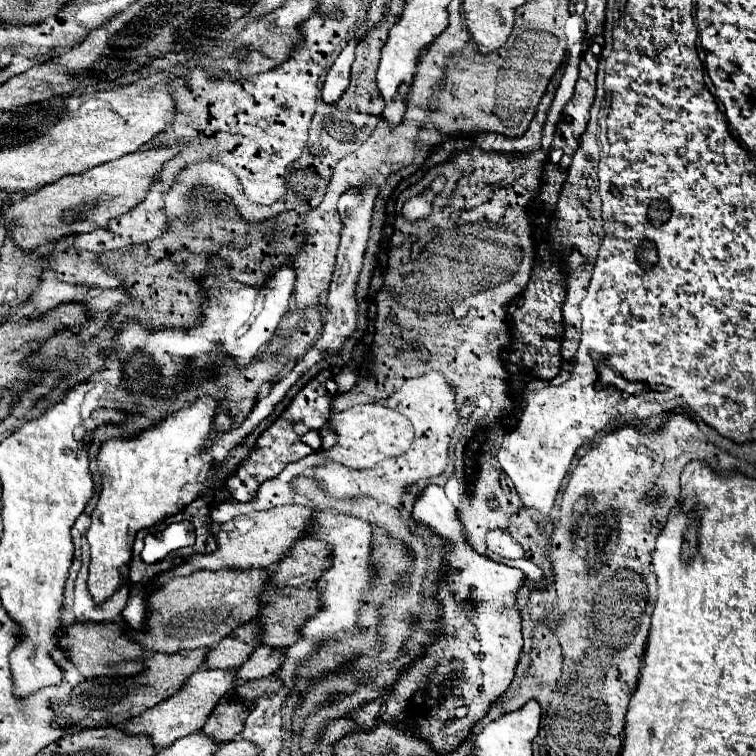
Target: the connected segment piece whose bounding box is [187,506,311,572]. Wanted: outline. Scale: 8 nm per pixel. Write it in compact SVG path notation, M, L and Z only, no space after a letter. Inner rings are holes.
M277 506L263 512L251 512L237 516L225 524L213 526L217 550L211 554L193 554L187 558L191 570L221 570L221 568L269 568L281 556L287 554L289 546L301 538L303 524L311 518L311 510L303 506Z

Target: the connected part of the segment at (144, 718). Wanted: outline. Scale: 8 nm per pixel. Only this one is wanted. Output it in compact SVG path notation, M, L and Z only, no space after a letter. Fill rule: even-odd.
M197 670L187 678L187 684L183 684L179 692L175 692L175 696L169 696L167 700L163 700L163 704L155 704L155 708L149 708L137 718L131 718L121 730L131 736L133 734L149 736L155 748L171 746L175 740L199 732L203 728L213 706L233 686L233 682L235 682L235 670Z

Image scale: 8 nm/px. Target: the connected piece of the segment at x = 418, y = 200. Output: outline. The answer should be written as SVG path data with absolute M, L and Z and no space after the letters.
M441 174L419 196L407 200L407 204L403 206L403 218L407 222L417 222L417 220L429 216L431 208L433 208L433 200L435 200L435 196L439 196L443 192L445 182L447 182L447 178Z

